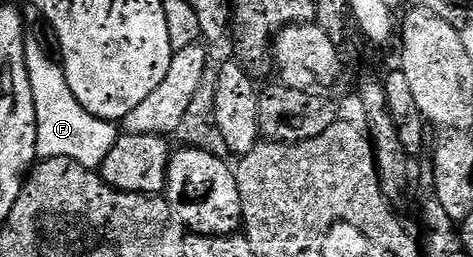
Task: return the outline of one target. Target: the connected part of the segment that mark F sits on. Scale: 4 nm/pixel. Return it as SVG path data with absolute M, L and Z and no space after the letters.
M31 37L25 41L25 64L35 101L38 156L41 159L67 157L84 167L100 168L107 153L111 153L115 145L119 134L118 124L87 113L87 109L79 105L75 93L71 93L67 85L64 66L56 59L49 59L47 53L43 53L43 49L39 49L39 45Z

